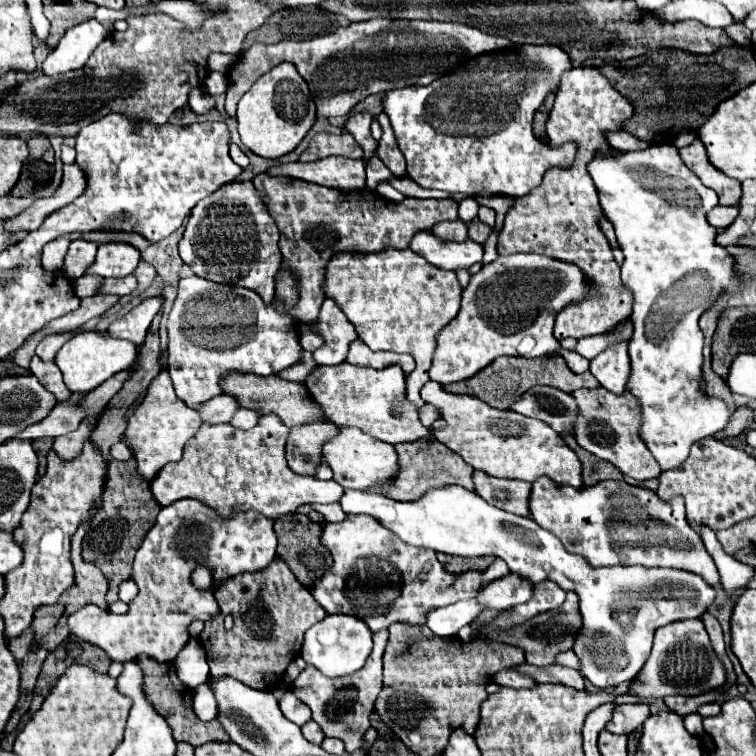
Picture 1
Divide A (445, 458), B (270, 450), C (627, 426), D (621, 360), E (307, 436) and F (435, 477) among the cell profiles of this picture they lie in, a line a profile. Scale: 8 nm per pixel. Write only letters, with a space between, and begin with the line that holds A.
A F
B
C
D
E

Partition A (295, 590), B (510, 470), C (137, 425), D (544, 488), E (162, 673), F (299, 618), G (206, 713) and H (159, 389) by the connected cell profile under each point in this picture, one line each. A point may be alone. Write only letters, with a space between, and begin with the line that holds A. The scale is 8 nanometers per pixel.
A F
B
C H
D
E
G

